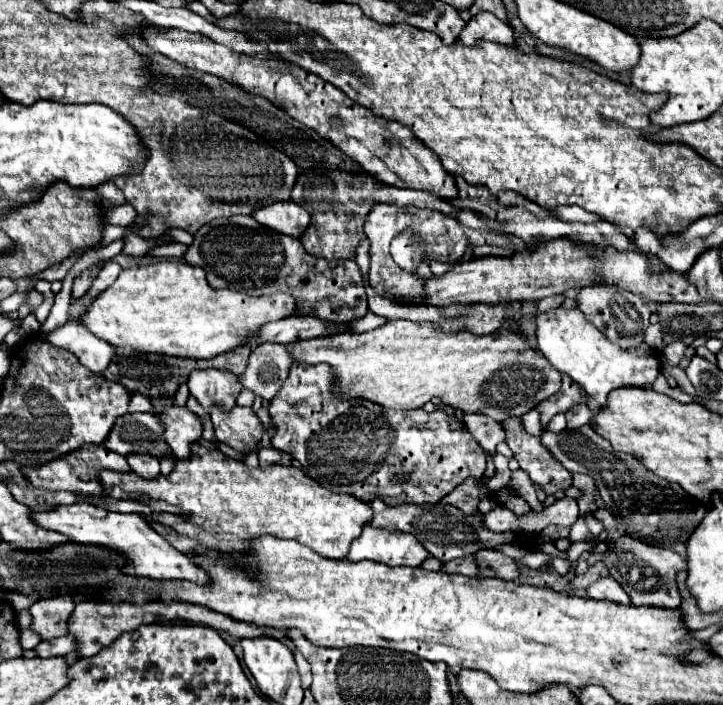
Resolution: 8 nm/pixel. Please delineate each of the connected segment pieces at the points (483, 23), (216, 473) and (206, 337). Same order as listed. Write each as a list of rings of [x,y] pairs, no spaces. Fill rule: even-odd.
[[[478,13],[464,25],[458,39],[464,45],[474,45],[478,39],[496,41],[502,45],[514,45],[514,31],[508,23],[500,21],[492,13]]]
[[[192,445],[190,459],[178,459],[176,467],[168,475],[158,475],[154,479],[144,479],[138,473],[116,473],[100,471],[100,485],[104,489],[120,487],[126,493],[148,495],[152,499],[166,501],[180,507],[184,513],[156,513],[146,503],[134,499],[114,499],[114,497],[82,497],[88,503],[114,509],[114,511],[132,511],[154,521],[160,521],[176,531],[182,531],[198,541],[204,541],[208,549],[238,551],[244,549],[244,555],[250,551],[248,541],[260,535],[274,535],[280,539],[294,539],[322,557],[342,559],[348,553],[350,541],[356,539],[362,527],[372,517],[370,507],[352,497],[338,495],[320,487],[310,479],[302,469],[292,465],[268,465],[268,467],[248,467],[244,461],[230,459],[218,449],[206,449],[202,445]]]
[[[166,259],[124,269],[112,287],[90,301],[80,323],[114,347],[132,347],[138,353],[208,359],[210,355],[244,345],[246,335],[258,331],[268,321],[290,317],[294,307],[294,297],[288,293],[252,297],[230,289],[216,291],[206,283],[204,269],[178,259]]]

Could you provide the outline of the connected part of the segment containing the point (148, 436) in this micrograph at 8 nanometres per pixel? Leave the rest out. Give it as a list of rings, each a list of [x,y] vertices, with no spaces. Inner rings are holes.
[[[126,413],[116,419],[112,425],[112,433],[108,433],[108,441],[104,447],[118,453],[150,453],[154,457],[162,457],[170,453],[170,447],[162,439],[162,425],[154,417],[154,413]]]

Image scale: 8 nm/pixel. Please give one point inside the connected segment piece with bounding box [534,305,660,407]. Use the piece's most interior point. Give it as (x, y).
(573, 345)

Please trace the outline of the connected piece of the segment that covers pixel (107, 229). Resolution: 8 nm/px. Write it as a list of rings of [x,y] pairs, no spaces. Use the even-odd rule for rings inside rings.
[[[105,224],[102,229],[101,246],[107,246],[111,242],[122,238],[123,234],[126,231],[131,232],[130,228],[123,228],[117,225]]]

